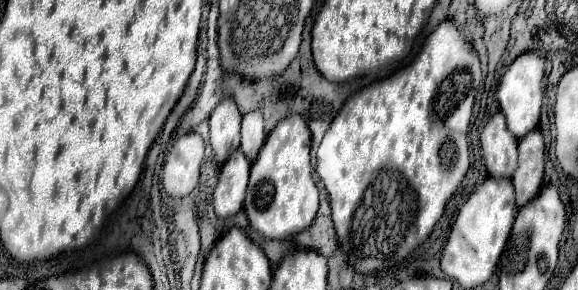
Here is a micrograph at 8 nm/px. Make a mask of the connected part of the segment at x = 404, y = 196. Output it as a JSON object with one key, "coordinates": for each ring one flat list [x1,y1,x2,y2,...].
{"coordinates":[[446,19,426,37,420,53,408,67,354,93,334,117,316,151,316,173,330,195,336,235,356,271,388,269,410,255,432,233,446,201,454,195,470,167,466,135,480,81,480,61,472,43,454,21]]}

